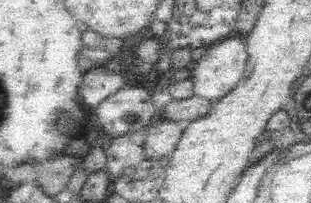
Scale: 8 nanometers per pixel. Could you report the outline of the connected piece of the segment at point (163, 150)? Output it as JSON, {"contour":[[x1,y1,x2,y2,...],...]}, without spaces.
{"contour":[[164,120,158,126,150,126,145,142,144,153,148,160,165,162,179,144,185,123]]}

